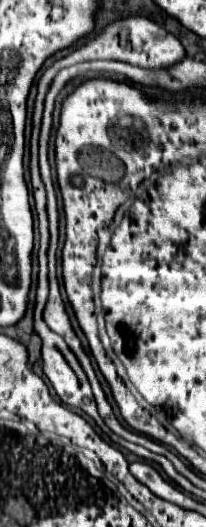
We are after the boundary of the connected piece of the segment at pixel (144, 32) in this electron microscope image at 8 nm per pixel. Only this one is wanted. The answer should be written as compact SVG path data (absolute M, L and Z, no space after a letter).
M132 16L132 18L124 18L118 22L112 22L106 26L106 30L90 40L86 46L74 50L72 54L68 54L66 58L58 60L56 64L52 64L40 78L38 82L38 94L36 94L36 104L33 109L33 129L30 138L30 178L32 178L32 188L34 188L34 200L36 200L36 210L38 210L38 220L40 220L40 246L44 246L44 250L48 250L50 244L50 232L48 232L48 214L46 214L46 190L44 190L44 182L40 178L40 168L38 164L38 147L39 134L44 112L44 98L48 94L48 88L54 80L54 76L72 64L78 62L90 62L90 60L118 60L118 62L126 62L132 66L140 66L140 68L148 68L148 70L168 70L174 64L182 62L186 58L186 50L180 44L180 40L176 36L172 36L170 32L166 32L164 28L160 28L156 22L142 18L142 16Z

